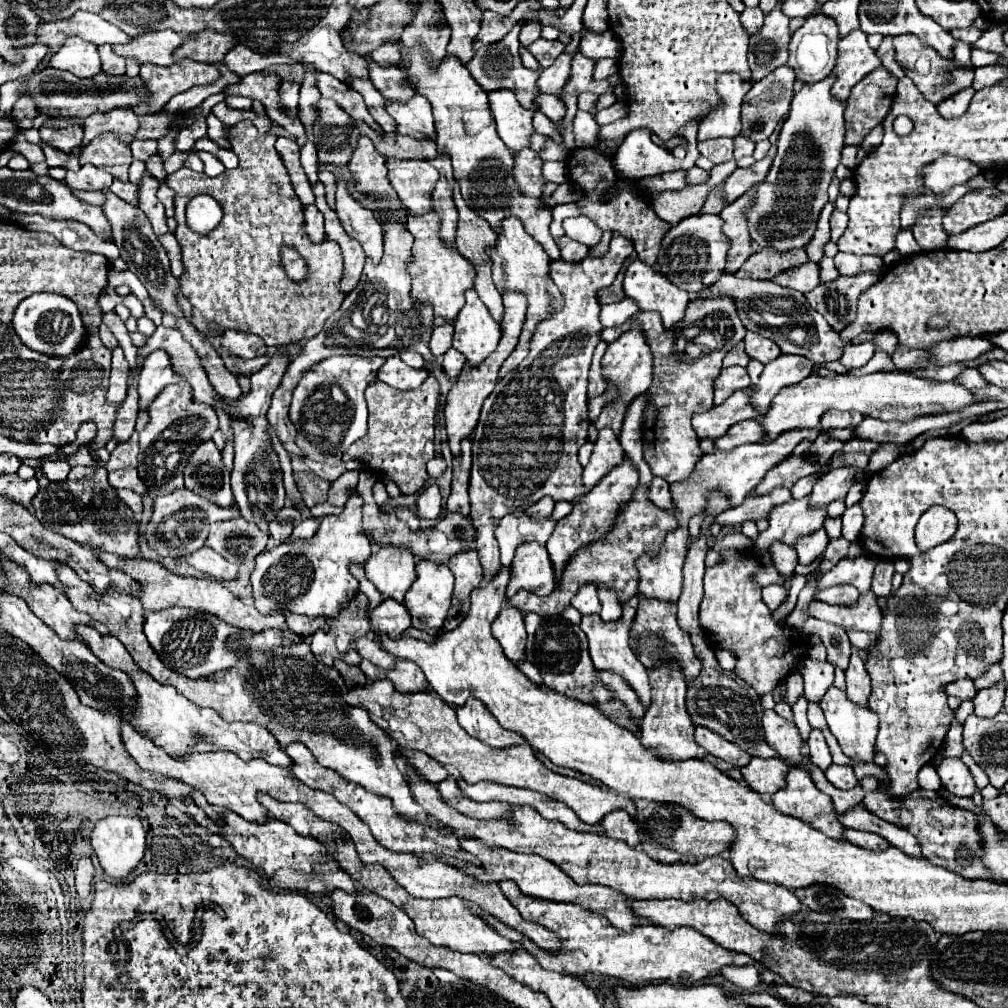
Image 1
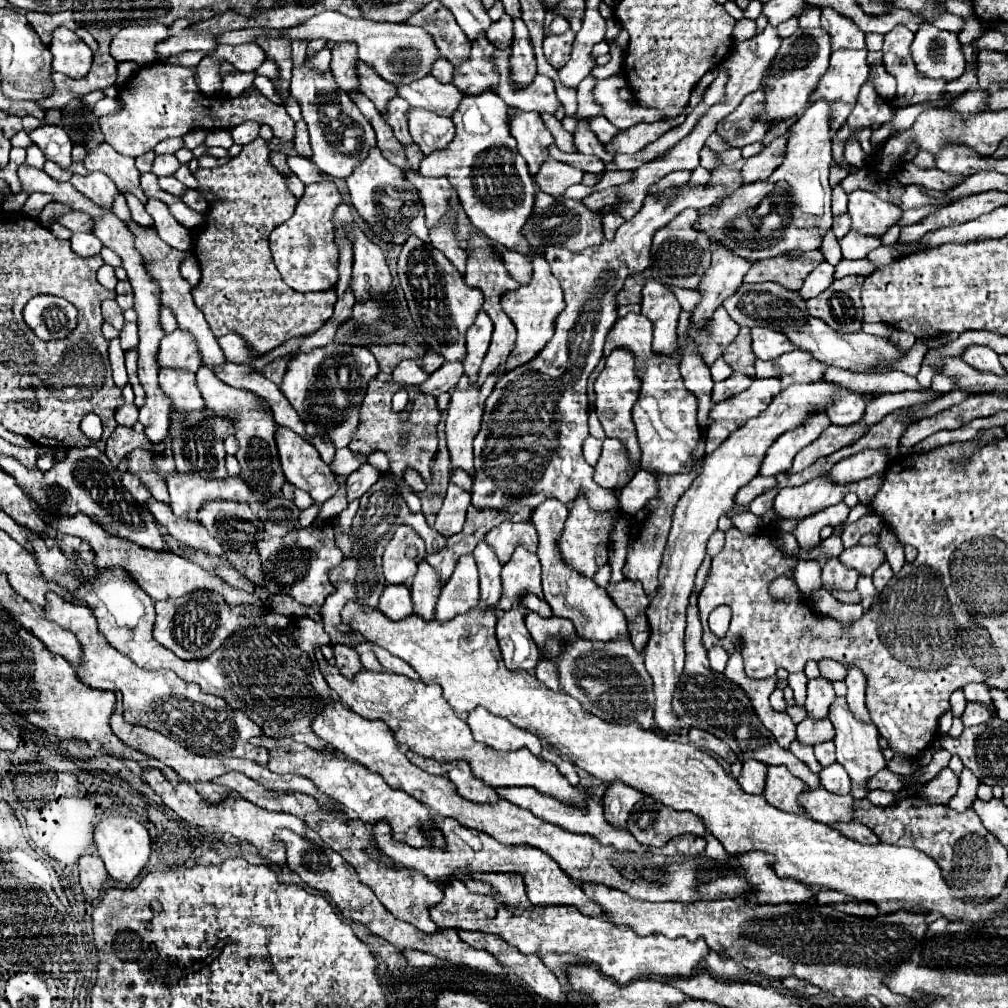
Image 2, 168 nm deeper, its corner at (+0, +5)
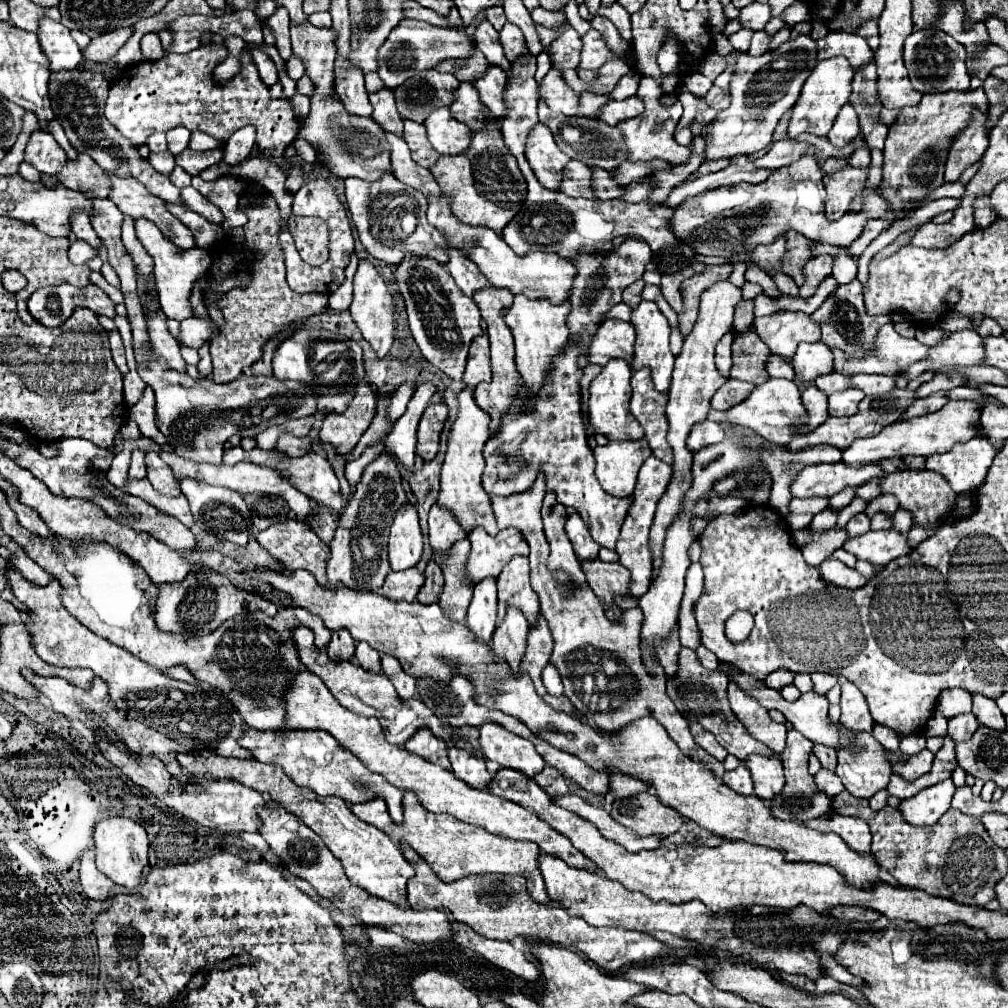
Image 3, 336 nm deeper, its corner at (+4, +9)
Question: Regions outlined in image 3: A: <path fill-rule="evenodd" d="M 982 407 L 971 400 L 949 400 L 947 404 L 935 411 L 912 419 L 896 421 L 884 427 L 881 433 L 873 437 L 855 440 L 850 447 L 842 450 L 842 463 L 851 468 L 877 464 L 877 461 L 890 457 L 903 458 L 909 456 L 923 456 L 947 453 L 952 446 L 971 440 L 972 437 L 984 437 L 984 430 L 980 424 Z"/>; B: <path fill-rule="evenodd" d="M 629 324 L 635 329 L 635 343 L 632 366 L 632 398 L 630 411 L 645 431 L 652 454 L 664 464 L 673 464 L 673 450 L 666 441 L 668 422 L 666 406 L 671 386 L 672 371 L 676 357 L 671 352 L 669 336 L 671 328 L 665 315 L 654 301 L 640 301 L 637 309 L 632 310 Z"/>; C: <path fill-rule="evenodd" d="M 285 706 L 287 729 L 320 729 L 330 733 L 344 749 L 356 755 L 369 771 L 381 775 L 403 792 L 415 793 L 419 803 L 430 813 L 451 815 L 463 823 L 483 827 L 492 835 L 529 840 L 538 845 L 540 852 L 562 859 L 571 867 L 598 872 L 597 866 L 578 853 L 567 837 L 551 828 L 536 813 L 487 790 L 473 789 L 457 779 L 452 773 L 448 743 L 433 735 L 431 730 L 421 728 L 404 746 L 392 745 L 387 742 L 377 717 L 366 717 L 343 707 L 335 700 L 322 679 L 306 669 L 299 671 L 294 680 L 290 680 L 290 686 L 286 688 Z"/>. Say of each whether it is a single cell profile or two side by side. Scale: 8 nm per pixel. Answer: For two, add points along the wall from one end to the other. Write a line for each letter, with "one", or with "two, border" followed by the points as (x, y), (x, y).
A: one
B: two, border (632, 370), (645, 367), (649, 371), (653, 386), (667, 394)
C: two, border (403, 748), (427, 760), (451, 770)

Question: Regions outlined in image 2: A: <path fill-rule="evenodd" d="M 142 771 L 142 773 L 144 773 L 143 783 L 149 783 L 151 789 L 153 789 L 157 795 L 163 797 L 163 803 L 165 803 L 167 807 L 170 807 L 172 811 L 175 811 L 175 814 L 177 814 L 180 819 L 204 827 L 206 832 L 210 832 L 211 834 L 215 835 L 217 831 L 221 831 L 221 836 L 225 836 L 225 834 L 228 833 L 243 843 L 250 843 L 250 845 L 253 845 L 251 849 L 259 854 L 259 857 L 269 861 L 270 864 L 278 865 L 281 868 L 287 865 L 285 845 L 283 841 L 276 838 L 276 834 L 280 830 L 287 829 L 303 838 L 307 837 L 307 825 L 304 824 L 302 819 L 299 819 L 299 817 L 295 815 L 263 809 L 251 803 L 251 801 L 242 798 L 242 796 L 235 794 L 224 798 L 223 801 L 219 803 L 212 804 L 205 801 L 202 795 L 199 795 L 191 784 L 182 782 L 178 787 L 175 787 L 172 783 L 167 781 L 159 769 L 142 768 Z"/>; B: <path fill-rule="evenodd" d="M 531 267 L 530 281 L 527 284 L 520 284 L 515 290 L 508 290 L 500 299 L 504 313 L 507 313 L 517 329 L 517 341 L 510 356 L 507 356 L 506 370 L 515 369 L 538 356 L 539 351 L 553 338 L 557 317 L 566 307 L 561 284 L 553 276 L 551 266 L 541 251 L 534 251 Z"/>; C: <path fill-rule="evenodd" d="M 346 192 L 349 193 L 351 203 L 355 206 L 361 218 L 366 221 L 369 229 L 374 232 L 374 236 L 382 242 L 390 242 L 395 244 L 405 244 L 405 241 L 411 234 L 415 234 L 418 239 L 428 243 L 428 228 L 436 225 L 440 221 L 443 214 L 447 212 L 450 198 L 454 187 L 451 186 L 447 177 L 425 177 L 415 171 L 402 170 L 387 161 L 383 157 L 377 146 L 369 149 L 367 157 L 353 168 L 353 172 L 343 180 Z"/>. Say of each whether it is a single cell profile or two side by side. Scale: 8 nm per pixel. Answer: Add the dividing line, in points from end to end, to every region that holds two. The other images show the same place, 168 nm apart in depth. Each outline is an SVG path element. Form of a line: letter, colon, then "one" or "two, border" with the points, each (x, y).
A: one
B: one
C: two, border (404, 170), (403, 177), (414, 186), (423, 208), (425, 223), (428, 227)

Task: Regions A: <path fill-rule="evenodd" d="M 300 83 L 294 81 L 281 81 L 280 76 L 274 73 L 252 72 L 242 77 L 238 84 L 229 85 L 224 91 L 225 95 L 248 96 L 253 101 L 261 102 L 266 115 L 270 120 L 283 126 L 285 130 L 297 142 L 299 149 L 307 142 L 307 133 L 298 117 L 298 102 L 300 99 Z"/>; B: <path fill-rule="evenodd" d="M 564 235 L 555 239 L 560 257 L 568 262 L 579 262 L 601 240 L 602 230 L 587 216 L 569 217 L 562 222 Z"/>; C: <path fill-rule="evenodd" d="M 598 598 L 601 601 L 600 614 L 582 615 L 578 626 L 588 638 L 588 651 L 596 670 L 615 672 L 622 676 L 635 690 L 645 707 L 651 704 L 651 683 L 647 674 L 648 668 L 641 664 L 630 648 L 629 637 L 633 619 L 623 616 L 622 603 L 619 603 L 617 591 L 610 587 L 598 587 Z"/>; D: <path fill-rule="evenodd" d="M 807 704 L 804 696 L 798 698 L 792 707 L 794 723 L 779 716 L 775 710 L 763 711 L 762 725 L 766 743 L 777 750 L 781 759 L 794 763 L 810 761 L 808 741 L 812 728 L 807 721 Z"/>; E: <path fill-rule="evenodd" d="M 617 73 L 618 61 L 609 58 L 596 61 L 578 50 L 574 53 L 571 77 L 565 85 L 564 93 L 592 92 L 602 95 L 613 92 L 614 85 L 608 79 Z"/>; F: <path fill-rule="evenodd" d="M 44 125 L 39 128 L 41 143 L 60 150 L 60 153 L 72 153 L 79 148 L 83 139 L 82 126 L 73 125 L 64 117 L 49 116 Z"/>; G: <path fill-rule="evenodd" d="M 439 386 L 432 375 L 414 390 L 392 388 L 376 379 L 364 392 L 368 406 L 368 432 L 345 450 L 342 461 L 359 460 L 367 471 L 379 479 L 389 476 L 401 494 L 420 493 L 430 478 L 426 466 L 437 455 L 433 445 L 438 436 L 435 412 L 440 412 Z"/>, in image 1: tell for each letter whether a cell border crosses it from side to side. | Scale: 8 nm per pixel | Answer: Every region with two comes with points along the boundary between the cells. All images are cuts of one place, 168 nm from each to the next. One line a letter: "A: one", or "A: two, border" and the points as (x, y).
A: two, border (282, 81), (279, 87), (279, 96), (282, 104), (289, 114), (297, 115)
B: two, border (564, 235), (566, 234), (575, 240), (581, 241), (588, 248)
C: two, border (599, 614), (605, 621), (621, 618)
D: two, border (794, 723), (802, 742), (800, 751), (809, 757)
E: two, border (596, 61), (592, 77), (595, 80), (607, 79)
F: one
G: one

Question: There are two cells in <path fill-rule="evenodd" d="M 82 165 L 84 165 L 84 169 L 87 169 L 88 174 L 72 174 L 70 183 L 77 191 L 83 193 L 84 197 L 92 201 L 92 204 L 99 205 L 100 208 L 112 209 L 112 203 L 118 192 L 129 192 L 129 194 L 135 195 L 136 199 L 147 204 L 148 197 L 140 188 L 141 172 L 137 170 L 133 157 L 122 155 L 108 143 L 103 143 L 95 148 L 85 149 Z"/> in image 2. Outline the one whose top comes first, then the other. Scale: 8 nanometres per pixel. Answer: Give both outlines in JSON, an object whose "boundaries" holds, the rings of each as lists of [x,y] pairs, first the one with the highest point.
{"boundaries":[[[[103,143],[95,148],[85,149],[82,165],[87,172],[105,173],[115,182],[118,192],[129,192],[147,204],[148,197],[140,188],[141,172],[137,170],[133,157],[122,155],[108,143]]],[[[100,171],[88,174],[72,174],[71,185],[83,193],[84,197],[100,208],[112,209],[112,203],[118,194],[115,182],[105,173]]]]}

